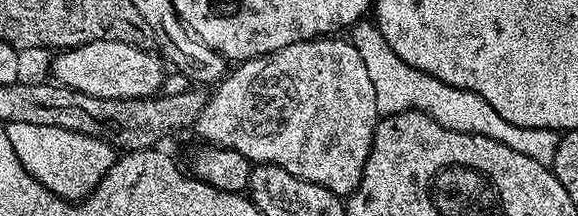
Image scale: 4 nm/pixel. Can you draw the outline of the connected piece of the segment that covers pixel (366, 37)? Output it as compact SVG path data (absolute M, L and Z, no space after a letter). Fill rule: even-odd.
M362 17L353 24L351 41L355 49L359 49L359 58L367 69L372 87L375 88L375 109L378 116L398 115L403 111L421 111L427 117L439 121L443 129L491 137L531 157L531 161L552 164L555 149L561 140L558 132L511 125L511 121L503 121L503 117L499 117L499 113L495 113L495 109L491 109L491 105L487 105L487 101L483 101L483 97L479 97L474 91L440 83L435 77L424 75L419 69L407 65L407 61L403 61L403 57L396 55L391 45L387 45L387 41L368 18Z

